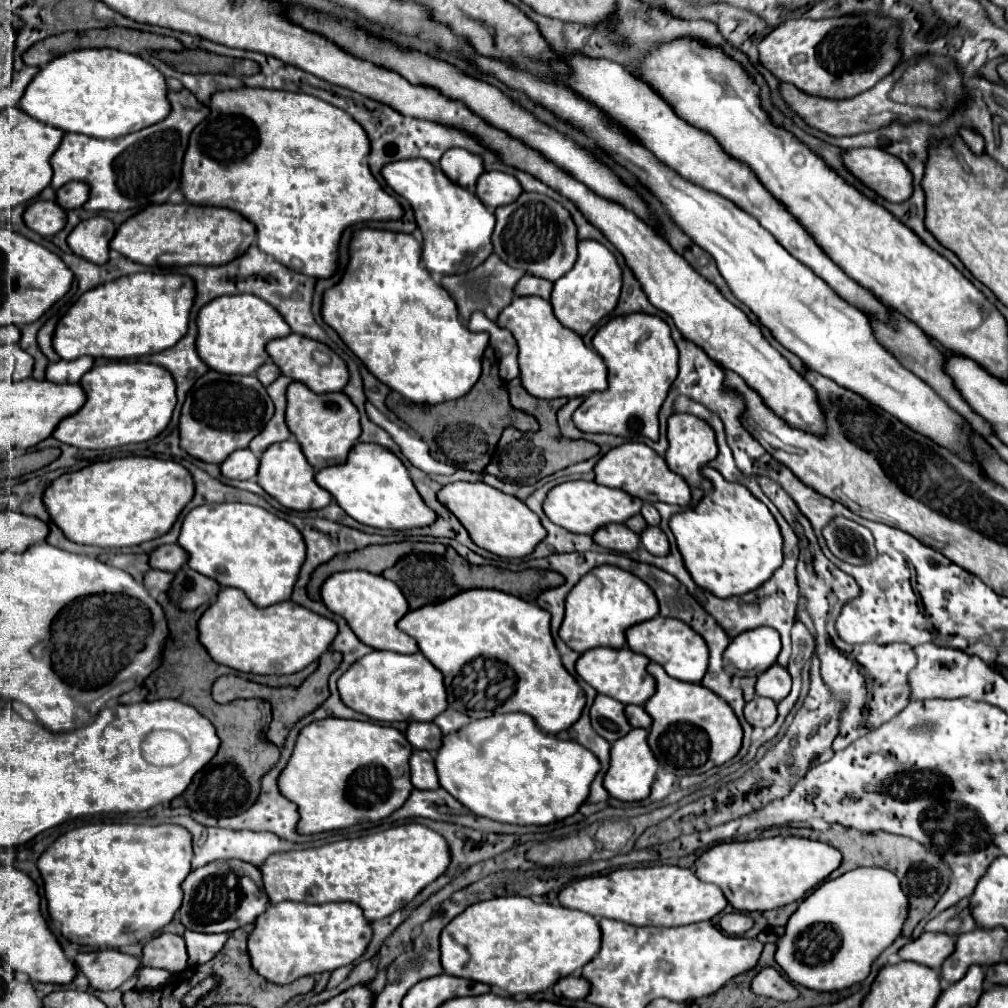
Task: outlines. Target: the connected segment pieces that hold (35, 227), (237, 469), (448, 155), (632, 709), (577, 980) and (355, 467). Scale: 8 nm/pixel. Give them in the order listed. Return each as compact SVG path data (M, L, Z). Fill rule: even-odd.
M38 199L26 207L24 221L32 231L48 237L48 235L56 235L60 229L64 229L66 211L62 209L62 213L60 213L60 205L56 201ZM60 217L62 217L62 225L60 225Z
M250 449L236 451L220 465L222 475L226 479L254 479L258 467L260 467L260 459L256 459L256 455Z
M460 147L448 149L440 159L440 167L450 177L450 181L460 183L466 189L474 189L478 177L484 173L482 157Z
M626 705L626 717L628 717L632 727L644 727L644 729L648 729L652 725L652 717L640 705Z
M578 973L576 975L568 975L566 979L562 979L562 981L558 981L554 985L554 993L558 997L566 997L566 999L572 999L572 1001L584 999L590 993L590 983Z
M356 443L348 455L348 461L316 473L316 483L330 491L352 519L370 527L412 529L428 527L436 521L436 513L416 491L404 463L392 451L374 443Z

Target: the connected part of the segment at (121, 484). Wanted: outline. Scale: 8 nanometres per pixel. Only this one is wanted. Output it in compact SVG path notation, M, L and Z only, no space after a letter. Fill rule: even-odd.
M122 457L58 477L46 489L44 503L52 521L70 541L120 549L168 533L192 497L194 479L180 463L156 457Z

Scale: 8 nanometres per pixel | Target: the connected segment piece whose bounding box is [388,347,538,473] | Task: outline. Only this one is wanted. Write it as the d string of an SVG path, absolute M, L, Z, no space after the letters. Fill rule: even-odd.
M490 347L484 353L482 377L472 387L472 391L466 393L464 397L450 403L426 405L426 403L408 403L402 395L392 393L388 399L388 407L430 445L430 451L434 457L458 469L468 469L476 473L482 473L490 463L504 427L514 425L522 431L538 429L538 421L530 413L514 409L510 405L504 381L498 377L498 359Z

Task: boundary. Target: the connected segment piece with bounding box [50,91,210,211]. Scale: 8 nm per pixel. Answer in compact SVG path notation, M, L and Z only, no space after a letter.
M172 91L168 97L172 103L172 113L164 121L138 133L130 133L112 141L68 133L58 147L58 153L54 153L52 157L54 177L50 185L54 189L60 189L68 181L88 183L88 211L126 211L166 203L170 193L180 187L182 159L188 149L190 133L210 113L210 109L200 103L190 91Z

